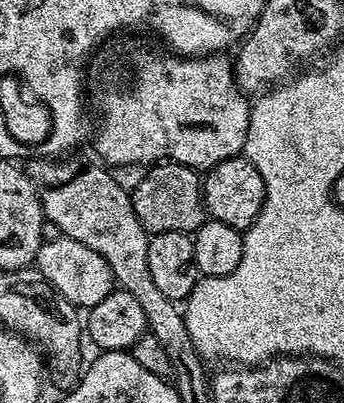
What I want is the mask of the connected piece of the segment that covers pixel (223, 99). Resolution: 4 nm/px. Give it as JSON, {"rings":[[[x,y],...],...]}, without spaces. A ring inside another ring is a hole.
{"rings":[[[140,41],[112,44],[105,44],[95,50],[90,61],[90,76],[86,81],[86,97],[90,102],[91,112],[93,109],[97,117],[95,156],[105,166],[148,167],[153,163],[170,160],[197,171],[207,171],[219,161],[243,154],[252,110],[249,98],[236,83],[234,65],[229,58],[227,61],[224,55],[169,55],[167,52],[159,53]]]}

